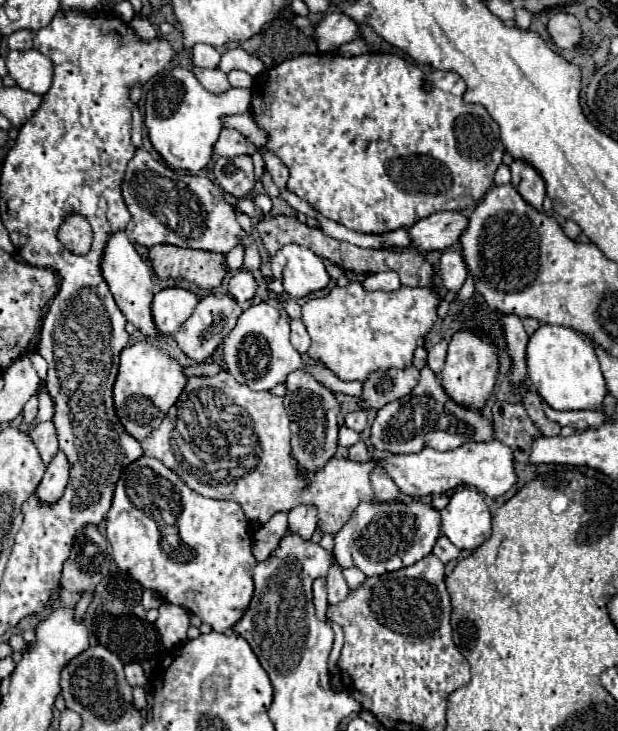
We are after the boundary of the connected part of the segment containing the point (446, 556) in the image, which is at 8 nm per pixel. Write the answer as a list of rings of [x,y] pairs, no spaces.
[[[440,534],[438,536],[438,540],[436,540],[436,544],[434,544],[434,548],[432,548],[432,552],[446,564],[446,562],[450,562],[450,560],[456,560],[458,558],[458,554],[460,554],[460,550],[444,536],[444,534]]]

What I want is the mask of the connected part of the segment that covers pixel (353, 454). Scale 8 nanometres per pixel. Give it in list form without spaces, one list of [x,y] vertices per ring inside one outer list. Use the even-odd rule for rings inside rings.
[[[360,440],[360,442],[356,442],[354,446],[350,446],[350,454],[348,454],[348,458],[350,458],[350,460],[356,460],[356,462],[368,460],[370,456],[368,456],[368,448],[366,448],[366,444]]]

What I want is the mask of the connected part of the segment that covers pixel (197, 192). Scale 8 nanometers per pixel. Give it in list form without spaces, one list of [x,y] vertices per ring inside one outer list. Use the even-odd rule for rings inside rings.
[[[140,148],[128,162],[122,194],[132,214],[132,220],[126,228],[126,236],[132,244],[148,248],[154,244],[172,244],[218,254],[228,254],[234,246],[244,246],[244,268],[260,268],[260,254],[254,238],[242,230],[236,220],[234,206],[224,198],[222,188],[216,186],[208,176],[192,176],[182,170],[172,170]]]

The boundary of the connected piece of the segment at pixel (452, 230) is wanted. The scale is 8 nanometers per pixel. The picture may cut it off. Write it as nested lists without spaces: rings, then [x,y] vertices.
[[[436,212],[410,226],[408,236],[412,246],[416,246],[420,252],[444,250],[456,244],[462,228],[466,228],[466,220],[468,218],[460,212]]]

